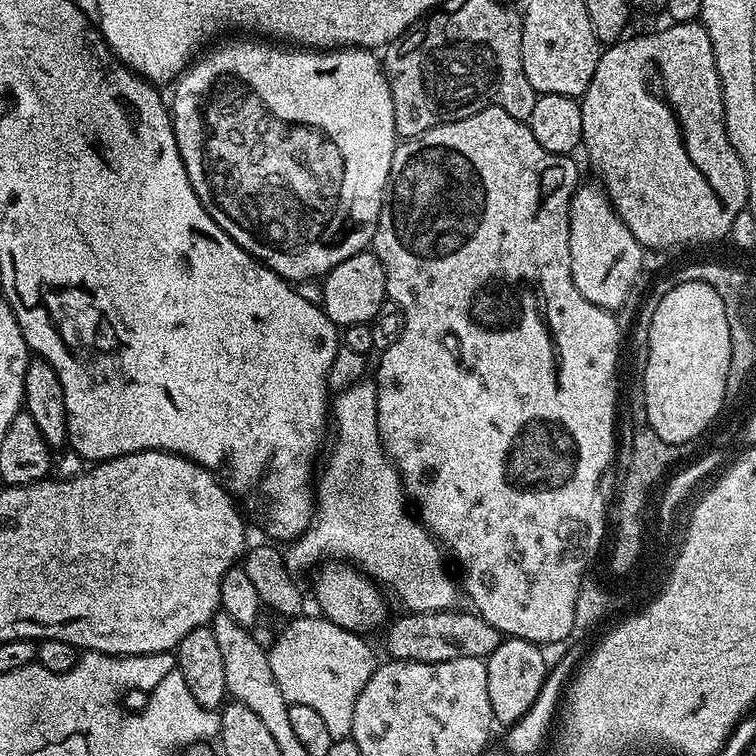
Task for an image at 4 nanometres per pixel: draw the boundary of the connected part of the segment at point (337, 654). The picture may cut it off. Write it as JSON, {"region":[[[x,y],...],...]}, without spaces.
{"region":[[[301,614],[289,619],[281,630],[272,648],[267,649],[270,670],[274,670],[274,682],[278,682],[278,690],[282,690],[282,698],[288,704],[310,706],[315,710],[327,728],[333,740],[347,740],[351,737],[354,726],[354,702],[358,702],[358,694],[362,694],[362,686],[370,682],[374,670],[378,667],[376,652],[367,644],[365,637],[359,632],[351,632],[334,622],[324,619],[323,615],[308,616]]]}

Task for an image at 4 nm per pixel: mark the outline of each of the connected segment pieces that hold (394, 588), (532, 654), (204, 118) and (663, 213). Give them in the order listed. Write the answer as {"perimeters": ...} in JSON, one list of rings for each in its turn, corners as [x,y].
{"perimeters":[[[[371,379],[360,380],[357,384],[342,389],[337,396],[335,393],[330,404],[330,424],[332,429],[328,457],[326,452],[314,480],[312,518],[308,529],[287,545],[287,567],[292,570],[315,569],[321,562],[344,561],[359,568],[365,576],[371,576],[377,585],[383,586],[389,593],[392,591],[405,604],[408,612],[447,612],[455,609],[458,584],[457,581],[456,584],[452,581],[451,574],[444,569],[445,553],[438,547],[436,537],[410,511],[404,483],[400,481],[391,458],[384,453],[378,434],[375,383]]],[[[504,638],[486,658],[486,686],[490,689],[492,718],[497,725],[511,726],[519,722],[538,698],[550,671],[545,649],[522,638]]],[[[264,38],[244,39],[248,40],[221,39],[216,42],[221,44],[213,43],[176,77],[171,89],[170,115],[178,150],[186,166],[190,186],[194,186],[194,194],[198,194],[206,214],[210,214],[210,218],[214,218],[214,222],[218,222],[218,226],[222,226],[222,230],[230,234],[235,244],[242,246],[254,259],[289,282],[323,278],[330,270],[334,270],[334,266],[338,266],[338,262],[346,262],[346,258],[365,251],[376,233],[384,205],[384,188],[388,184],[390,162],[398,143],[394,126],[394,98],[390,98],[388,78],[382,71],[381,57],[367,48],[317,50],[303,46],[285,46]]],[[[699,22],[669,23],[667,27],[660,28],[657,32],[644,32],[641,36],[629,35],[627,38],[617,40],[615,44],[607,45],[601,51],[600,61],[594,70],[594,78],[590,78],[590,86],[586,86],[584,95],[579,97],[584,139],[582,152],[588,155],[588,160],[596,171],[595,179],[608,193],[612,207],[624,219],[630,234],[634,234],[634,238],[638,238],[638,242],[645,248],[652,244],[672,244],[672,241],[678,240],[688,246],[694,246],[699,240],[723,241],[732,231],[734,218],[738,218],[738,214],[745,211],[748,203],[746,166],[742,166],[742,158],[738,158],[734,146],[730,146],[730,133],[724,125],[724,95],[718,78],[718,66],[714,62],[714,46],[710,46],[710,38],[703,24]]]]}

